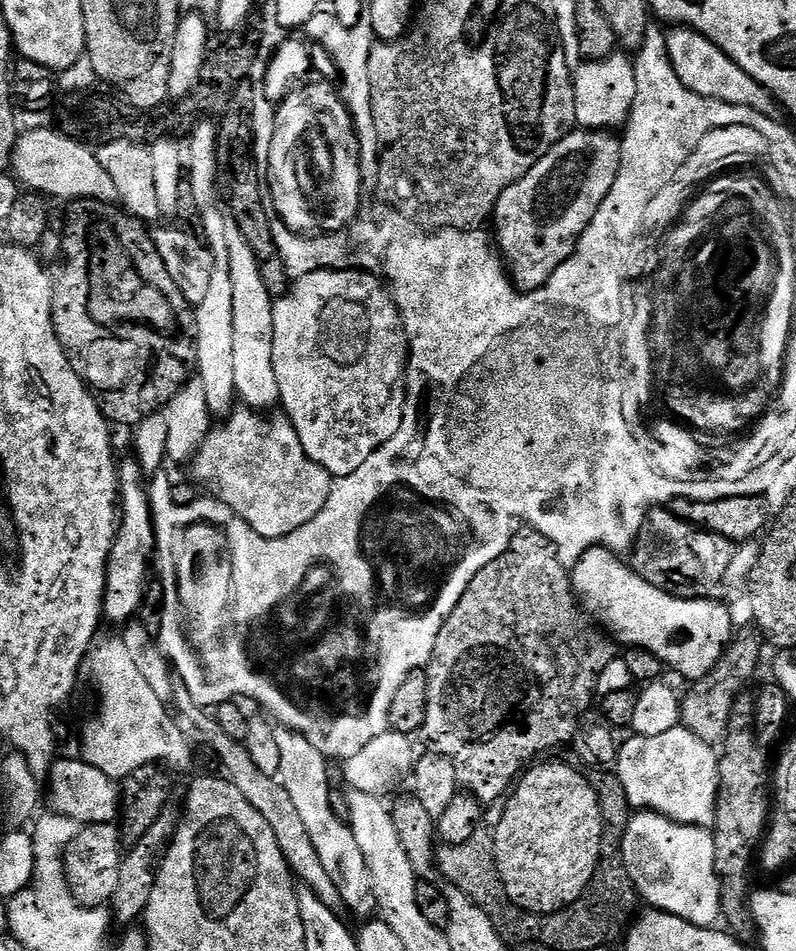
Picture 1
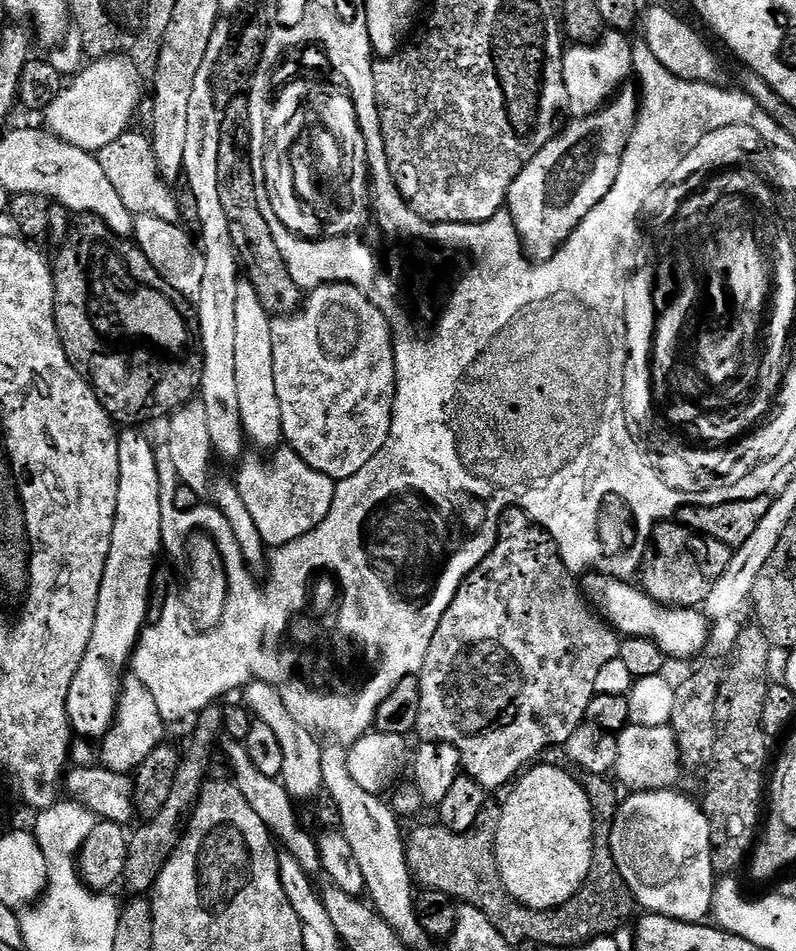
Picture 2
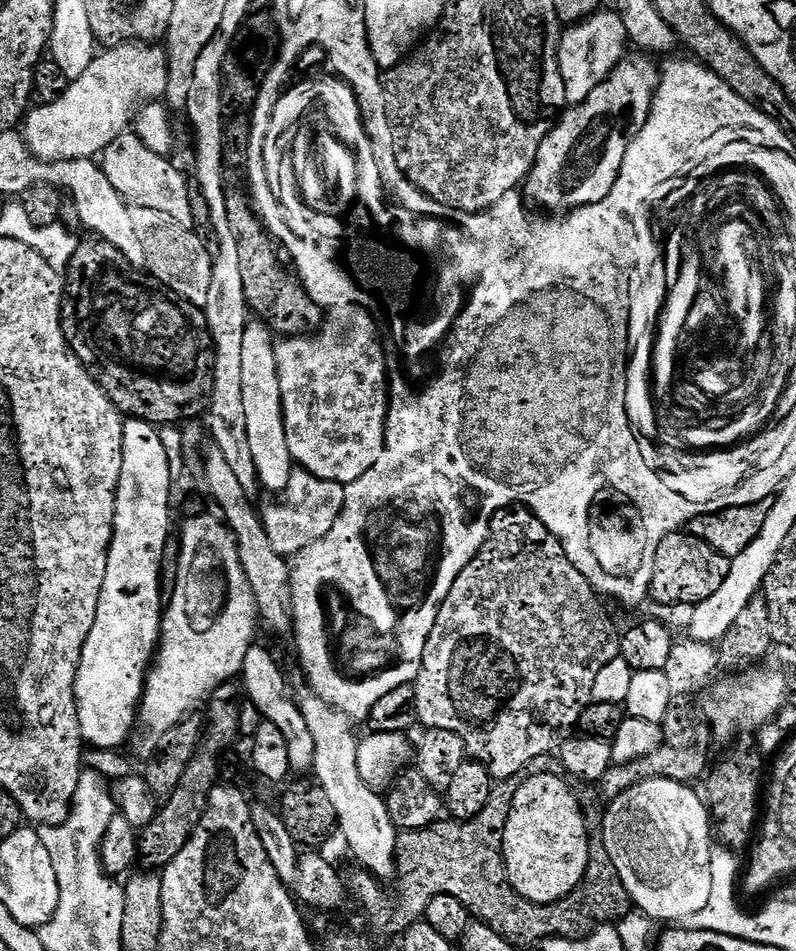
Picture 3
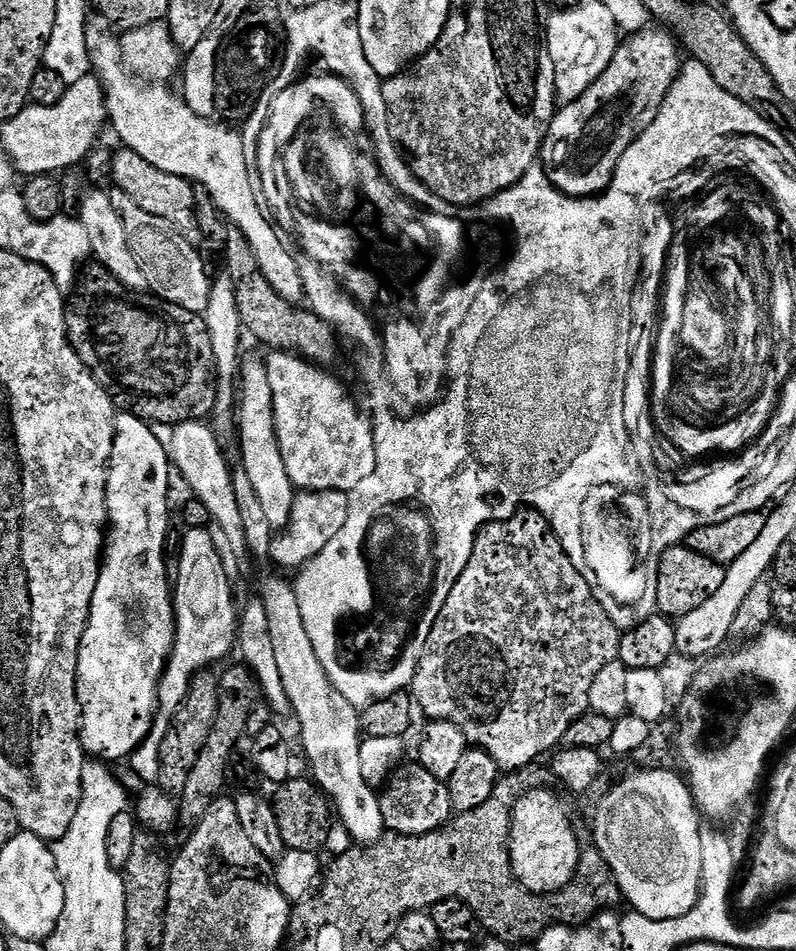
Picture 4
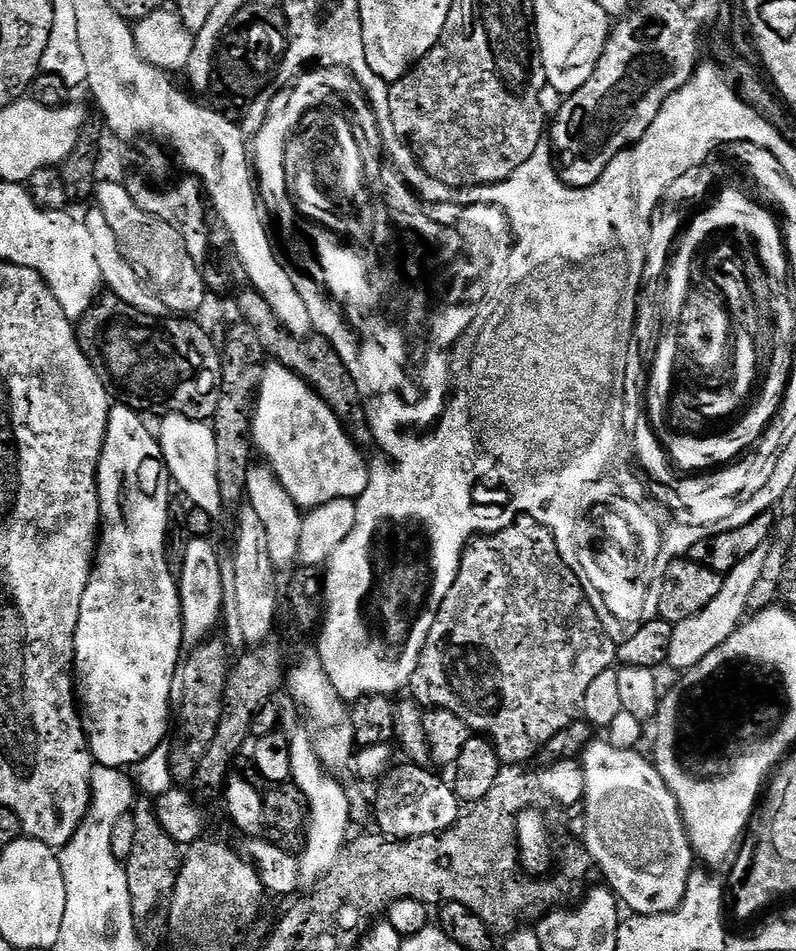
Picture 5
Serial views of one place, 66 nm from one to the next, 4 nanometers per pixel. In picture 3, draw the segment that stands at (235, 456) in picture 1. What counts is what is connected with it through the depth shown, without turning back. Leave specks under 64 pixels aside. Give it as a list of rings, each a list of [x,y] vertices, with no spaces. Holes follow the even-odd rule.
[[[294,470],[289,474],[284,491],[279,493],[277,504],[268,504],[262,510],[264,533],[274,546],[274,554],[285,558],[295,558],[314,542],[326,538],[338,520],[344,505],[345,485],[311,476],[309,472]]]

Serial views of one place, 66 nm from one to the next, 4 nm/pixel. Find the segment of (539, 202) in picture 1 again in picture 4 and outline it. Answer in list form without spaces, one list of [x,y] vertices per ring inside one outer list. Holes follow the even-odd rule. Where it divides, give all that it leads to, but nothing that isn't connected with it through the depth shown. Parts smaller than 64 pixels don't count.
[[[649,26],[629,35],[616,49],[614,58],[610,58],[606,70],[602,70],[598,82],[594,82],[594,86],[590,86],[582,98],[567,101],[553,116],[552,124],[544,135],[542,149],[542,167],[548,173],[552,187],[573,198],[600,195],[611,182],[622,154],[626,154],[626,150],[643,134],[646,126],[658,118],[658,110],[670,86],[680,76],[681,63],[682,48],[671,31],[660,26]]]

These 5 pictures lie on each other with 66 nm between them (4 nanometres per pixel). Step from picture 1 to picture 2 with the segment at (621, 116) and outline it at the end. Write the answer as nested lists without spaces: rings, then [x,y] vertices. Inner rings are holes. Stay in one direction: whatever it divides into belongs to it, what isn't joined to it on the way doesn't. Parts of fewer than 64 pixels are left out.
[[[615,30],[605,31],[595,44],[577,44],[564,53],[564,81],[568,95],[569,113],[573,117],[593,116],[617,95],[618,89],[629,75],[633,75],[633,41],[625,33]]]

